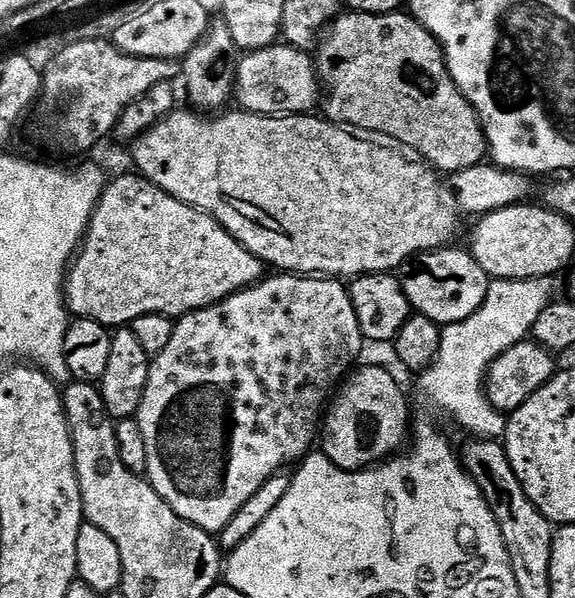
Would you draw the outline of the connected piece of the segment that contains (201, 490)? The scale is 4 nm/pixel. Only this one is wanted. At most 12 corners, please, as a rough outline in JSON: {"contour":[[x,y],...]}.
{"contour":[[276,272],[179,319],[147,481],[213,536],[313,449],[360,333]]}

